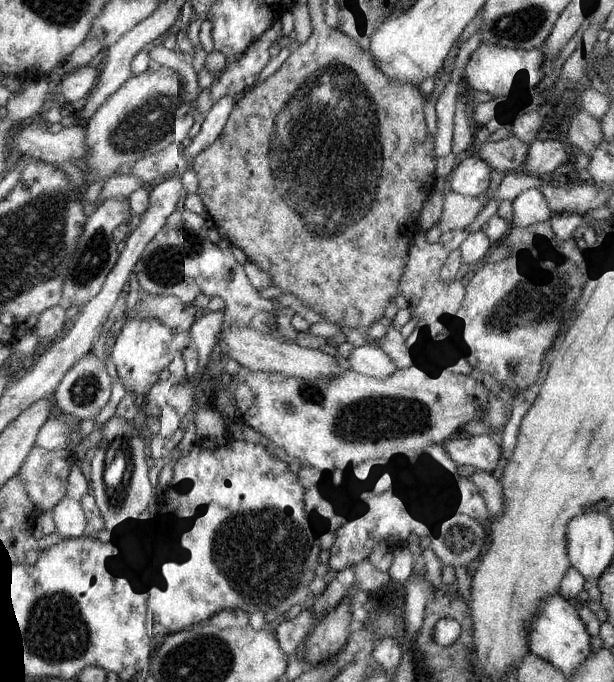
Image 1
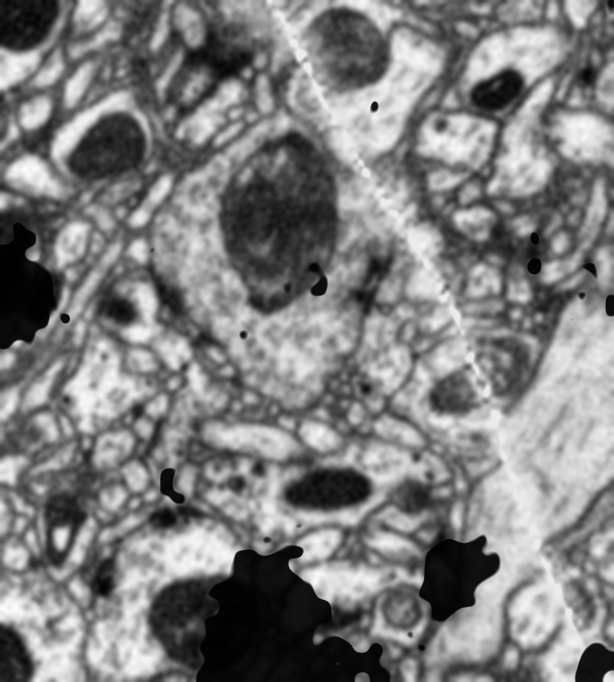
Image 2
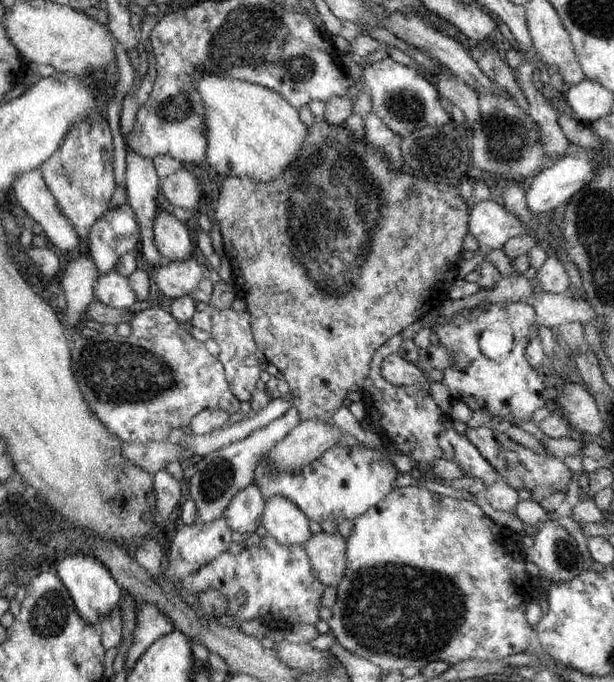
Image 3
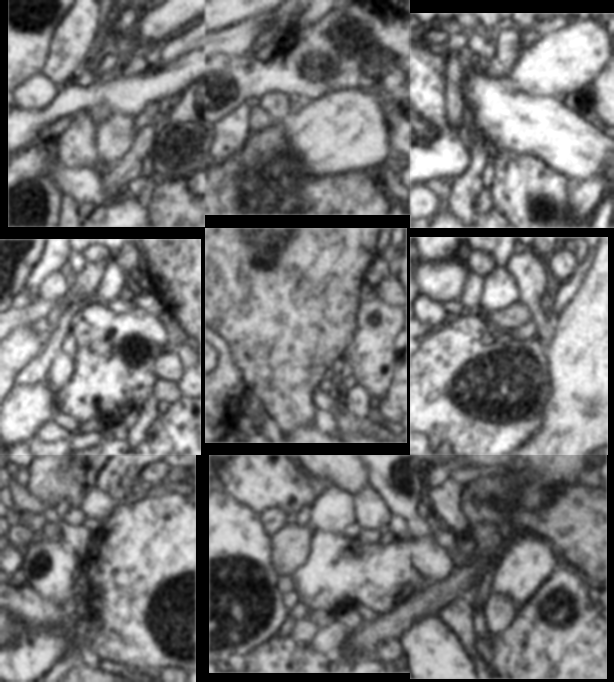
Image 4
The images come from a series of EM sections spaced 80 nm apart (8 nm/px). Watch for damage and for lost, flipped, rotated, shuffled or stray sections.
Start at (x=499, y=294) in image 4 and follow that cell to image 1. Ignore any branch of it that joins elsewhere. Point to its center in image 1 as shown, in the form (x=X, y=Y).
(x=531, y=207)

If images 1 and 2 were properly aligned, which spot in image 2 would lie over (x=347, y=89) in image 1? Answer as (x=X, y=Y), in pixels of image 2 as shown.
(x=307, y=166)

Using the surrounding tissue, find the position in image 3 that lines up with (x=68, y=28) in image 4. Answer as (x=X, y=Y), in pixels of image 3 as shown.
(x=558, y=30)

